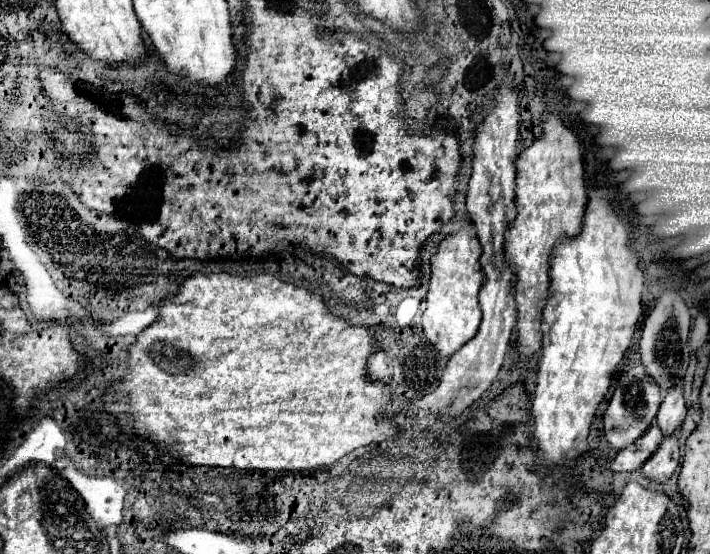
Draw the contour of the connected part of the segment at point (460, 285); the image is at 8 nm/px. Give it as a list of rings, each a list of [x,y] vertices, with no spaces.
[[[468,220],[460,232],[444,236],[430,260],[430,290],[426,310],[422,314],[422,328],[426,338],[436,346],[442,356],[452,356],[478,332],[482,310],[478,306],[478,292],[482,286],[480,266],[480,242],[474,232],[474,224]]]

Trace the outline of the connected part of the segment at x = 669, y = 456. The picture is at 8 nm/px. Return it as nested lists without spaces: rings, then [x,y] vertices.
[[[678,432],[666,434],[658,446],[658,450],[642,464],[642,474],[656,482],[666,482],[680,462],[678,450]]]

